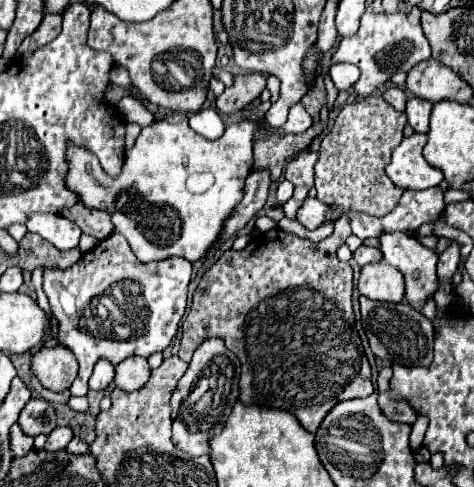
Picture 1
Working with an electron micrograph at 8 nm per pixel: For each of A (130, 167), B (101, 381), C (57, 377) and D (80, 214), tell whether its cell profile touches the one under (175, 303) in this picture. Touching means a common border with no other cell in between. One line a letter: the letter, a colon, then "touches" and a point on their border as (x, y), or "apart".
A: touches (151, 261)
B: touches (95, 363)
C: touches (75, 358)
D: touches (107, 237)

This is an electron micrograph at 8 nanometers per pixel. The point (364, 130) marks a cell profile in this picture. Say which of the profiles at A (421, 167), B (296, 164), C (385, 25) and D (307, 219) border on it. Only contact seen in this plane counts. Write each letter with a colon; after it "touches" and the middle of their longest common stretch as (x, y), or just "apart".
A: touches (388, 164)
B: touches (313, 168)
C: touches (367, 96)
D: touches (323, 202)

